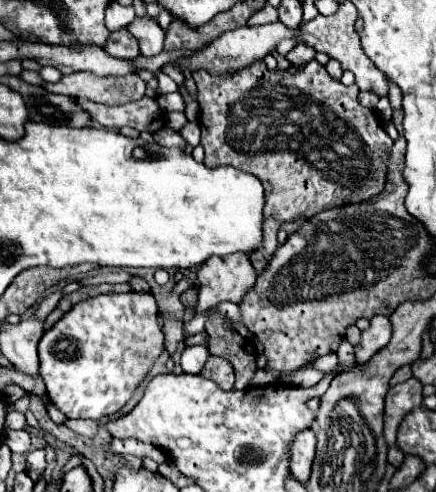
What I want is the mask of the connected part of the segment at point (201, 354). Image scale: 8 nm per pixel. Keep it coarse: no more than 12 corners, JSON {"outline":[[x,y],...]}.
{"outline":[[205,345],[185,347],[181,367],[199,375],[209,359]]}

